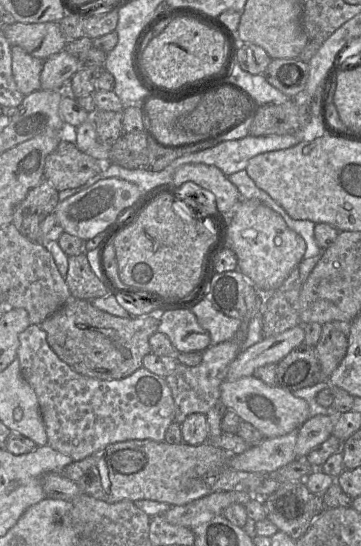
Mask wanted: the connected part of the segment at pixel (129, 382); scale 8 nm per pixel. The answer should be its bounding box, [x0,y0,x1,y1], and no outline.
[17,324,175,461]

